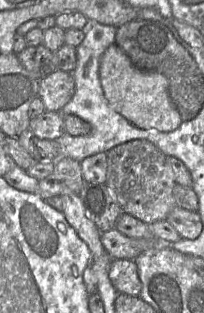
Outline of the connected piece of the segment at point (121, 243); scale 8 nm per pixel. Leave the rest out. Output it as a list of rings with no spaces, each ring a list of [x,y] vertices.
[[[111,229],[101,232],[101,243],[112,259],[135,260],[137,256],[148,250],[160,250],[171,248],[175,242],[169,242],[156,237],[130,238],[121,234],[118,230]]]

